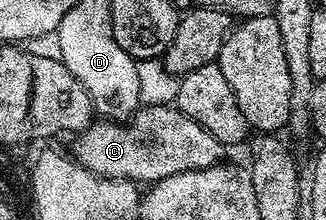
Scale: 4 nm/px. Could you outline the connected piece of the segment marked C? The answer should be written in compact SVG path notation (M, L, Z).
M174 104L145 105L127 122L94 120L77 138L76 162L98 177L128 179L135 184L151 184L187 170L204 170L217 165L226 154L221 142Z

